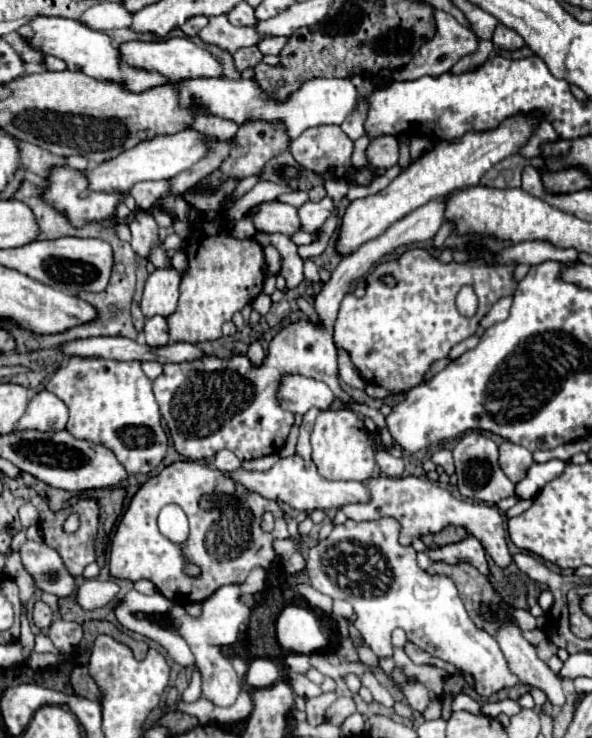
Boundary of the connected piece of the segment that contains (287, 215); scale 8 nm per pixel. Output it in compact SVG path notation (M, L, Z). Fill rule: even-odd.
M277 199L259 203L257 207L253 207L249 211L249 215L251 215L257 231L265 231L265 233L279 231L283 235L293 235L295 231L299 231L297 209L293 205L281 203Z

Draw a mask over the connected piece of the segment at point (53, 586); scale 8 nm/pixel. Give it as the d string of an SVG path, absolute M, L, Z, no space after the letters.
M27 541L19 553L23 567L33 577L35 589L51 593L57 599L77 593L75 577L67 571L61 555L45 541Z

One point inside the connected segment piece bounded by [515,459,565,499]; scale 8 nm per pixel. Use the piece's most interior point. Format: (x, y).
(539, 474)

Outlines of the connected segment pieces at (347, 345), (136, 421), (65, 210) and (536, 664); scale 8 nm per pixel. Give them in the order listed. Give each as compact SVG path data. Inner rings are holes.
M409 249L399 259L387 261L375 267L375 271L367 277L365 297L357 299L355 295L345 295L337 321L335 321L335 345L349 353L353 365L359 369L359 373L363 375L367 383L381 385L389 389L393 395L403 395L421 383L421 377L425 375L425 371L429 369L433 361L447 357L453 345L471 337L481 317L491 309L491 305L505 295L513 295L515 287L517 287L517 281L513 279L513 267L491 265L489 253L477 253L471 261L461 263L461 265L455 261L449 265L443 265L425 249ZM383 275L393 275L395 287L387 287L381 281ZM463 285L471 285L479 299L477 313L473 317L459 315L455 307L455 297Z
M71 357L69 363L53 373L49 379L49 389L55 393L69 409L69 421L67 421L67 431L85 441L93 441L97 445L105 445L111 449L117 459L125 465L125 469L133 473L149 473L153 471L161 459L165 457L167 451L167 435L161 427L161 413L159 405L153 397L153 383L151 379L141 371L141 363L135 361L109 361L109 359L81 359L81 357Z
M59 165L51 167L49 169L49 175L45 179L47 179L47 185L41 191L41 199L47 205L51 205L55 211L67 215L67 219L71 219L71 225L73 227L83 227L83 223L103 223L105 219L109 219L109 217L115 215L115 209L117 209L119 201L127 195L127 193L119 193L119 191L113 191L113 193L91 191L85 197L81 197L83 191L87 191L87 187L89 187L87 171L71 169L67 165L63 165L63 167L59 167Z
M513 621L499 629L497 643L507 659L507 665L511 667L511 673L519 675L521 683L539 687L553 707L563 707L565 693L561 687L561 677L537 657L535 647L523 639L519 627Z

